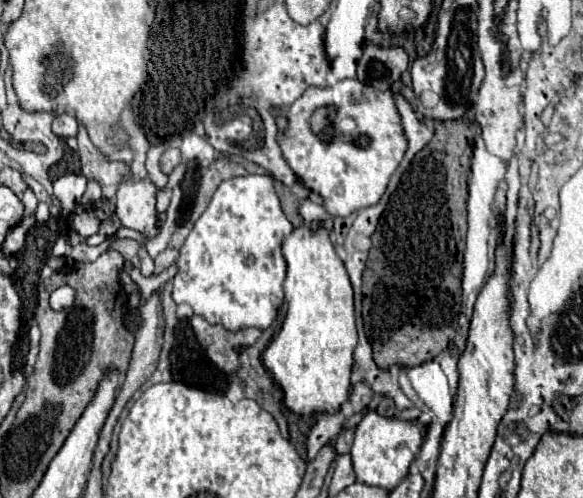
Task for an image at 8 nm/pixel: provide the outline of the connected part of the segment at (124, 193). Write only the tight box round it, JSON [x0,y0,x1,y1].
[115,173,159,239]

